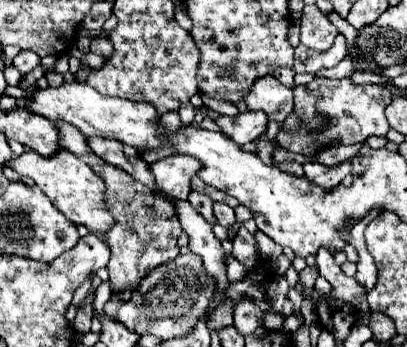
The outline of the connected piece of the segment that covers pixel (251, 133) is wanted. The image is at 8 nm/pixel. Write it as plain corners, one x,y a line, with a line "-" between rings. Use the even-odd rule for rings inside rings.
246,111
236,117
218,117
216,123
226,137
238,145
244,145
248,141
256,141
266,131
268,117
260,111

